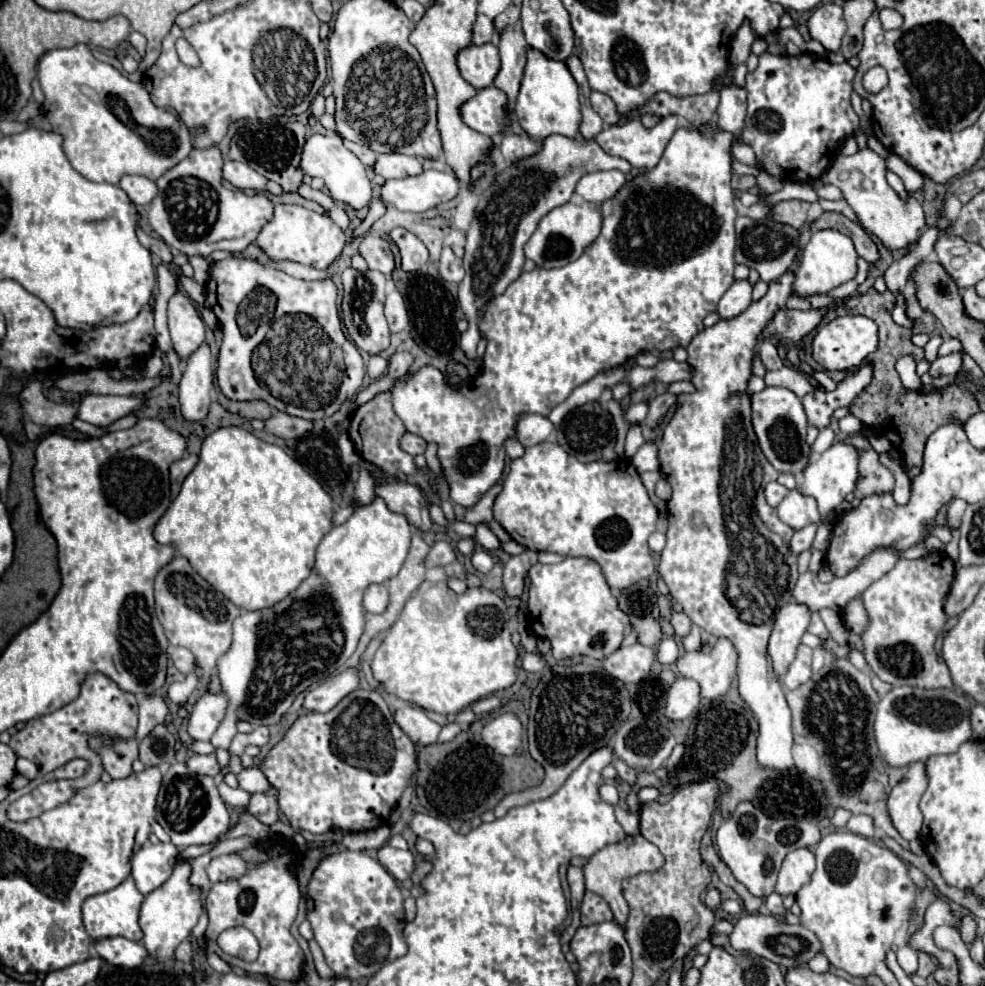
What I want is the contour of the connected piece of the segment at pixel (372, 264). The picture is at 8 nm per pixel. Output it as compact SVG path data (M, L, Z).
M368 233L362 239L358 251L368 261L370 269L378 269L386 277L390 277L390 273L394 269L394 257L392 257L392 251L390 251L390 243L386 239L382 239L380 235Z

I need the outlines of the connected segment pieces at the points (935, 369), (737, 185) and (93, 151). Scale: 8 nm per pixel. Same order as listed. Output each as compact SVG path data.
M958 351L958 353L950 353L950 355L944 355L944 357L938 357L932 365L930 365L930 375L954 375L960 371L962 367L962 357L964 353Z
M732 175L732 187L736 191L748 191L752 187L756 187L756 179L752 175Z
M82 43L70 49L48 51L40 59L38 79L46 95L42 111L48 117L52 131L64 135L66 157L70 159L72 167L90 181L106 181L116 185L128 173L156 181L168 169L186 159L192 151L192 135L176 113L164 107L156 107L142 83L134 83L120 71L116 71L112 65L94 59L90 49Z

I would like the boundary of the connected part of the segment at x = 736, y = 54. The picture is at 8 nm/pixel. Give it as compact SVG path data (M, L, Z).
M744 19L744 23L738 27L736 37L734 37L734 41L732 41L732 49L730 49L730 61L732 61L732 65L746 63L754 39L756 39L756 33L754 33L750 21Z

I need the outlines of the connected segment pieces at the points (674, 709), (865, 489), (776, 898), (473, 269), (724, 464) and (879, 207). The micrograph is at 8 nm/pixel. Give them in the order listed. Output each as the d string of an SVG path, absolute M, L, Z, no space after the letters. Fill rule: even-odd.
M678 677L666 699L666 717L670 721L684 721L700 703L700 687L694 679Z
M852 435L846 441L850 441L854 447L860 449L860 479L856 483L854 495L856 499L864 499L870 495L882 495L882 493L892 493L894 491L894 475L890 473L890 469L886 469L880 463L880 457L876 451L872 451L872 447L868 445L868 441L860 435Z
M770 893L766 897L766 907L774 913L774 915L784 915L784 907L782 907L782 895L778 893Z
M550 135L542 141L542 147L536 155L530 155L508 165L502 171L496 171L494 179L482 187L476 207L476 219L466 233L466 277L458 285L458 301L468 319L468 329L460 337L460 347L466 357L476 357L476 345L480 341L478 321L482 319L488 301L502 295L506 287L522 273L522 249L530 235L536 231L540 219L552 209L568 203L576 183L586 173L602 169L618 169L626 173L630 171L630 163L626 159L608 155L594 139L584 139L582 135Z
M784 273L780 279L772 281L770 287L768 287L768 293L752 303L744 313L740 313L736 319L730 319L730 321L718 321L714 327L710 329L704 329L700 331L692 343L688 345L688 363L692 363L692 367L696 369L696 375L692 377L692 383L696 385L696 393L692 395L680 395L678 397L678 411L674 413L674 417L670 419L670 423L666 425L664 429L664 437L660 441L660 471L664 473L666 481L672 485L672 497L668 501L668 531L666 531L666 537L668 537L668 543L662 551L662 557L660 557L660 565L658 565L658 571L660 571L660 577L666 581L668 589L670 589L670 595L684 607L684 613L696 623L700 625L706 633L714 635L714 637L726 637L732 641L736 653L738 653L738 661L740 661L740 667L738 667L738 681L740 681L740 695L742 699L748 703L748 707L754 711L754 715L758 717L758 723L760 723L760 733L758 733L758 763L762 767L772 767L772 769L790 769L794 765L794 759L792 759L792 753L790 753L790 747L792 747L792 729L790 729L790 707L784 699L784 691L782 691L782 683L780 679L776 677L774 673L774 667L772 667L772 659L768 655L768 637L770 637L770 631L772 631L772 623L774 623L774 615L776 611L788 603L792 599L792 591L794 591L794 585L796 585L796 579L798 579L798 569L796 569L796 555L790 551L790 537L792 537L792 529L788 525L784 525L778 515L776 515L776 509L770 507L764 499L764 487L768 481L776 479L778 473L774 475L774 467L764 459L764 453L760 451L758 443L756 443L756 435L752 431L752 423L750 423L750 407L748 407L748 399L750 395L744 395L746 391L746 383L748 383L748 377L752 375L752 367L750 367L750 361L752 361L752 351L754 351L754 345L760 337L760 331L766 327L766 323L772 319L772 315L782 309L786 305L786 297L790 295L792 291L792 283L794 283L794 275L792 273ZM732 425L732 445L726 445L726 435L728 435L728 429Z
M864 147L850 157L844 155L836 157L819 179L822 183L832 183L832 185L836 185L836 179L840 179L840 189L844 193L844 199L854 209L864 229L878 235L890 251L904 249L906 245L914 243L920 237L920 231L926 225L922 205L912 195L908 201L902 201L894 193L894 189L886 181L884 159L872 149Z

